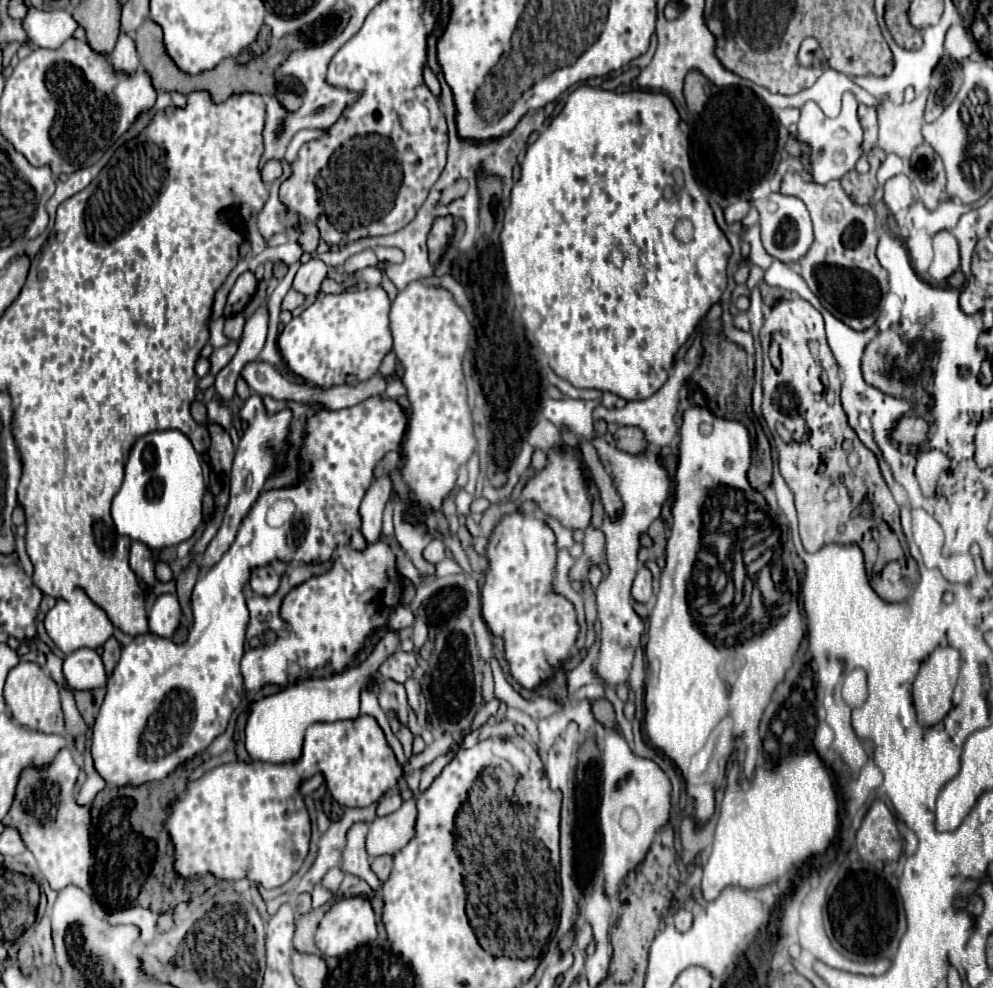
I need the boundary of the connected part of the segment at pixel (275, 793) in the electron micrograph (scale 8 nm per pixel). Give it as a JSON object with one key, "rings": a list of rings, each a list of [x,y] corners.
{"rings":[[[359,715],[349,721],[335,723],[313,723],[305,733],[303,753],[299,759],[287,763],[263,763],[263,761],[233,761],[207,771],[197,781],[189,781],[185,791],[171,803],[165,831],[173,841],[173,869],[177,877],[193,879],[205,873],[217,879],[237,881],[249,879],[265,889],[285,885],[303,865],[309,853],[311,841],[311,819],[307,805],[301,795],[301,785],[315,773],[322,773],[327,792],[339,805],[367,807],[377,803],[391,789],[399,789],[401,765],[395,761],[381,727],[369,715]]]}

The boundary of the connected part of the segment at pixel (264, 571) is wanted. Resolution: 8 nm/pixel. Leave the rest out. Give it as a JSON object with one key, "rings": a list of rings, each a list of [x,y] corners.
{"rings":[[[263,565],[263,567],[255,567],[251,571],[251,579],[249,579],[249,585],[253,589],[253,593],[257,595],[273,595],[279,587],[279,575],[273,573],[273,567],[271,565]]]}

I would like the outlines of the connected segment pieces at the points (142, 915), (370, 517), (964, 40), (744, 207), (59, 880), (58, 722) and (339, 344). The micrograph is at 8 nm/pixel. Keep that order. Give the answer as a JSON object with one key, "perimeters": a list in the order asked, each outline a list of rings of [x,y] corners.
{"perimeters":[[[[127,907],[121,911],[113,911],[107,913],[107,921],[111,925],[135,925],[139,927],[141,935],[141,943],[149,943],[155,937],[155,923],[157,923],[157,915],[153,911],[147,911],[143,907]]],[[[383,477],[379,481],[373,481],[369,491],[365,493],[363,505],[361,505],[361,531],[367,543],[379,541],[381,535],[381,515],[383,507],[391,495],[391,481],[389,477]]],[[[955,23],[945,37],[945,53],[955,59],[963,61],[977,49],[977,41],[973,39],[971,31],[963,23]]],[[[737,201],[725,209],[725,221],[731,225],[735,221],[741,221],[749,211],[749,201]]],[[[69,749],[59,751],[59,755],[55,757],[55,763],[51,763],[51,767],[47,767],[47,771],[23,771],[23,775],[19,779],[17,793],[15,793],[15,803],[3,821],[5,825],[13,825],[19,829],[21,839],[25,841],[27,849],[35,855],[43,877],[49,881],[51,889],[55,889],[55,891],[61,891],[67,885],[85,887],[85,885],[89,885],[89,877],[91,877],[93,859],[91,859],[89,827],[87,827],[89,807],[79,807],[73,801],[77,775],[79,775],[79,765],[73,761]]],[[[19,661],[9,671],[9,677],[5,683],[5,703],[19,725],[33,731],[65,735],[65,717],[63,717],[61,699],[59,699],[59,687],[51,679],[51,675],[45,673],[41,665],[31,661]]],[[[381,287],[345,291],[339,295],[319,295],[299,317],[279,335],[279,351],[289,369],[317,387],[359,383],[373,377],[383,357],[391,351],[389,297]]]]}

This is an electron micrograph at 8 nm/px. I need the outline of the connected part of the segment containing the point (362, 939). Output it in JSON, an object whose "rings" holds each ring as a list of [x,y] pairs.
{"rings":[[[349,897],[349,899],[339,899],[337,903],[333,903],[331,909],[321,919],[317,933],[315,933],[317,947],[321,949],[323,955],[329,955],[329,957],[345,955],[345,953],[357,949],[359,945],[373,943],[375,939],[377,939],[375,913],[365,897]]]}

